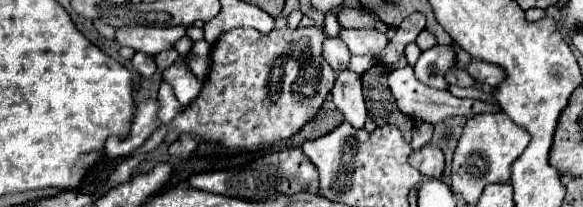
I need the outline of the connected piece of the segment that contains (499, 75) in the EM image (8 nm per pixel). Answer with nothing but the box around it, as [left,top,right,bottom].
[468,61,506,87]

